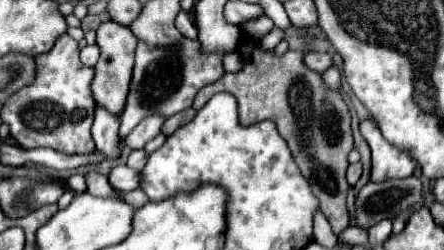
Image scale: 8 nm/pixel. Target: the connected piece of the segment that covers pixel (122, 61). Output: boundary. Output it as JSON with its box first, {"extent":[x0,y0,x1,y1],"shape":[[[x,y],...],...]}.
{"extent":[92,21,138,115],"shape":[[[114,21],[102,23],[96,35],[96,45],[100,47],[100,61],[94,67],[96,77],[92,81],[92,95],[98,105],[104,105],[110,113],[120,115],[120,109],[124,109],[124,97],[128,95],[128,81],[132,77],[132,57],[138,39],[128,27],[116,25]]]}

